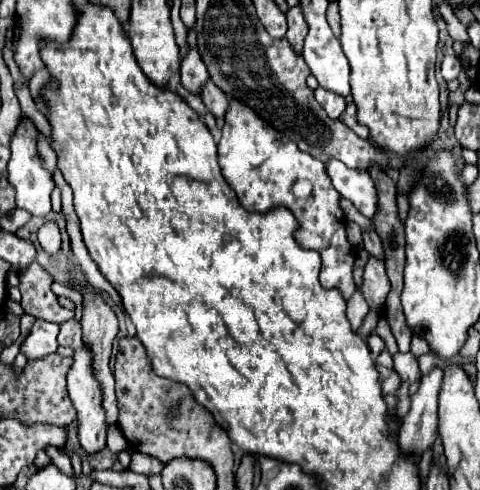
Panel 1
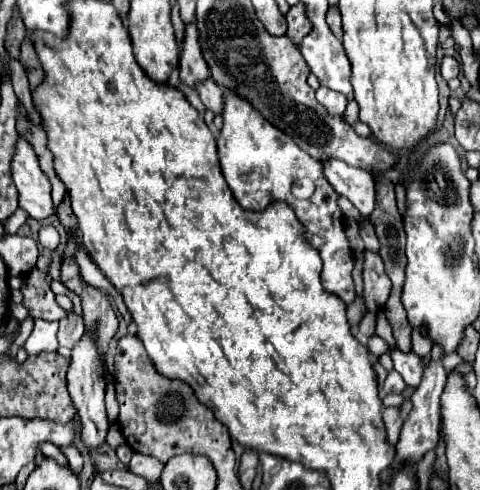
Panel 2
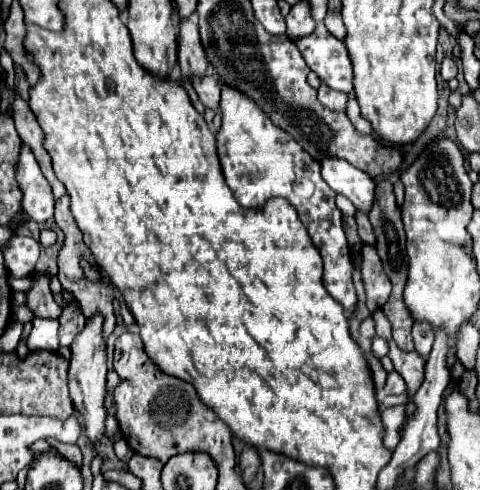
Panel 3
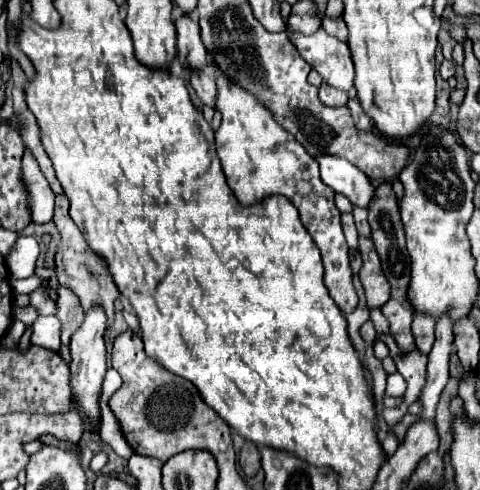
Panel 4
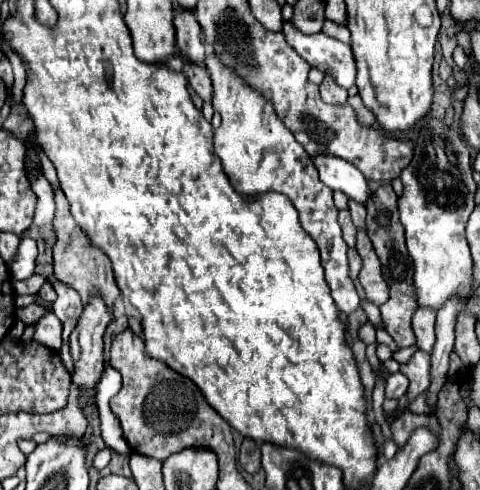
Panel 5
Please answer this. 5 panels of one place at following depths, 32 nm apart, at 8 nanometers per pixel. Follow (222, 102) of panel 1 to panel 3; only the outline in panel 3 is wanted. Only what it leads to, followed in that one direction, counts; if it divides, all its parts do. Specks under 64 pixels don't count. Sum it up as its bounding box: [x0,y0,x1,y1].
[192,76,220,110]

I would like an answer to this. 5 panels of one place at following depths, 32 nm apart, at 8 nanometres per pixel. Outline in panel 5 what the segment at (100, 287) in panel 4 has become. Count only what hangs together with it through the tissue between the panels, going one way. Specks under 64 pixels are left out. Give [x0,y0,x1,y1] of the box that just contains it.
[52,188,120,308]

